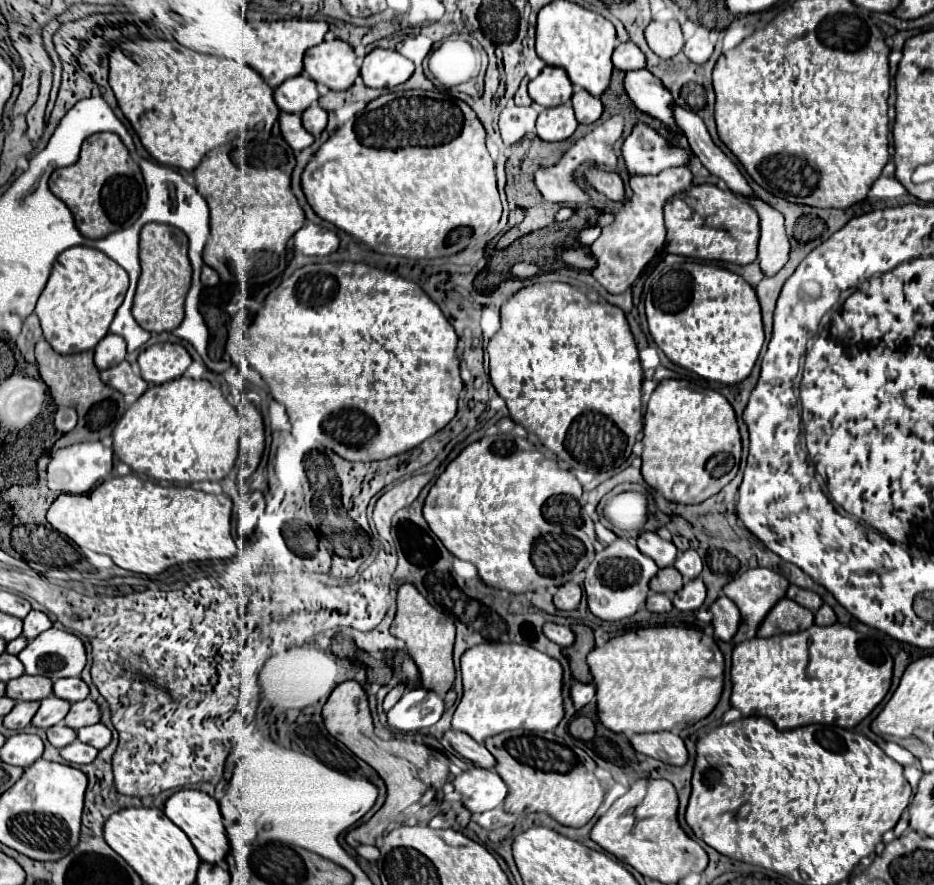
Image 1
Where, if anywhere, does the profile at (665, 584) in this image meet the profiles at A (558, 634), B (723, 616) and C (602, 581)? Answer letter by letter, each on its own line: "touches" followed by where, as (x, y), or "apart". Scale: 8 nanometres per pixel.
A: apart
B: apart
C: touches (651, 579)

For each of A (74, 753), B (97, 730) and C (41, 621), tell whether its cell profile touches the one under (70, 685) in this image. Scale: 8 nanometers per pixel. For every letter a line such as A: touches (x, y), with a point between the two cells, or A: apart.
A: apart
B: apart
C: apart

